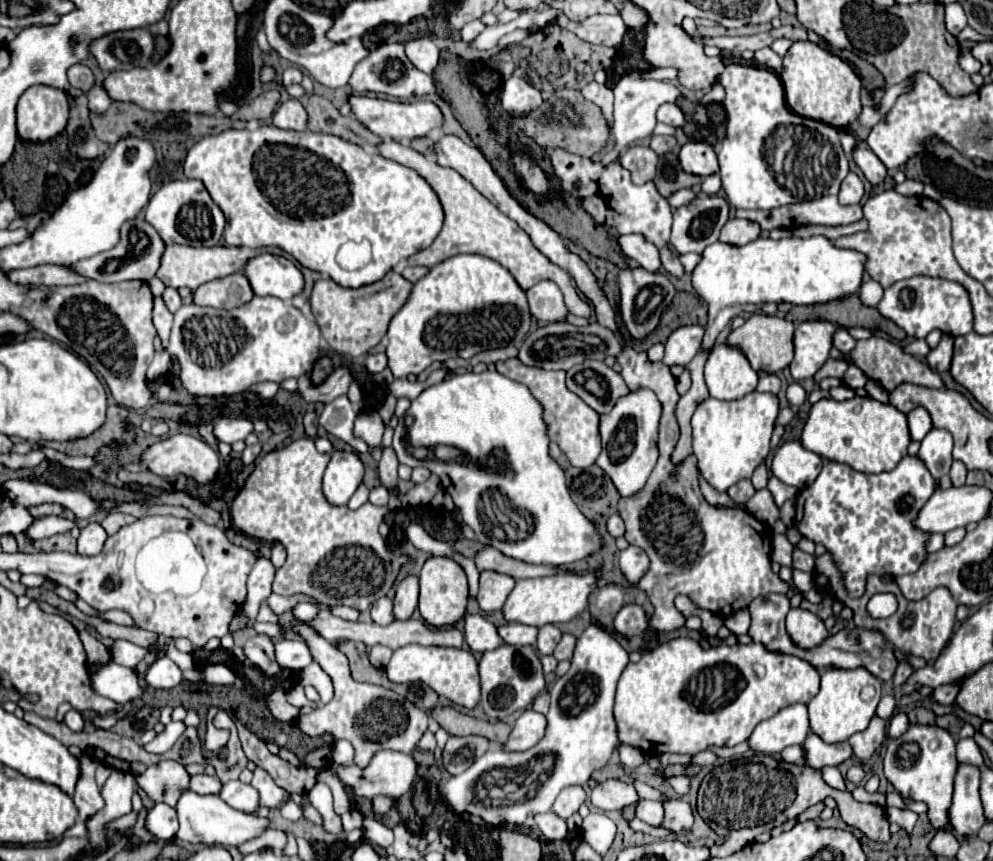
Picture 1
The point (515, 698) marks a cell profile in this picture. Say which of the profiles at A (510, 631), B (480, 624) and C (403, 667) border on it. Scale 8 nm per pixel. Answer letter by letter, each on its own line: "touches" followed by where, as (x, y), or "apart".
A: touches (520, 644)
B: touches (494, 649)
C: touches (479, 684)

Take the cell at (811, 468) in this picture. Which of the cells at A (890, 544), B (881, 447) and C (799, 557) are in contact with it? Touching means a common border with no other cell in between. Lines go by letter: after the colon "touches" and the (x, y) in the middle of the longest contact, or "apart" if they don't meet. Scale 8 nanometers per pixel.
A: touches (814, 479)
B: touches (808, 449)
C: apart

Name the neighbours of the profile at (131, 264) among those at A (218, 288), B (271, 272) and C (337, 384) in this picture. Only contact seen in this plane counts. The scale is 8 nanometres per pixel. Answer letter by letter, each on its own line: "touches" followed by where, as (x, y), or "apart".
A: apart
B: apart
C: apart

